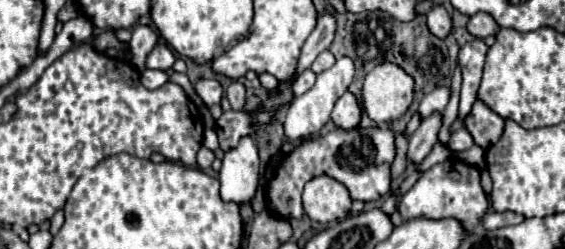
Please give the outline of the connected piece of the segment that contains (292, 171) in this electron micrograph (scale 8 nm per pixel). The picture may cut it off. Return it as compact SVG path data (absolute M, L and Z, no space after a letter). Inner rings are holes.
M336 128L326 136L306 140L294 148L278 166L278 172L268 188L268 206L282 218L300 218L302 208L302 188L304 184L320 174L328 174L342 182L352 200L374 202L390 192L390 166L396 156L396 132L390 128L356 128L352 132Z

